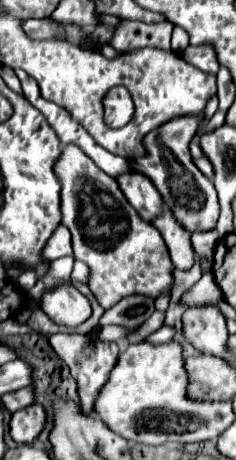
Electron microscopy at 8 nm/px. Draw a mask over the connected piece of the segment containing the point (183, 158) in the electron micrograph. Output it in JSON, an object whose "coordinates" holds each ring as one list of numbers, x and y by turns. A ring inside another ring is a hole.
{"coordinates":[[182,116,178,120,166,122,162,128,152,130,144,138,146,156,136,160,136,170,144,172,154,184,156,190,162,194,164,204,172,210,176,220,188,228,188,232,208,232,216,228,218,220,218,198,214,184,194,166,190,158,188,144,196,134,202,118,200,116]]}

